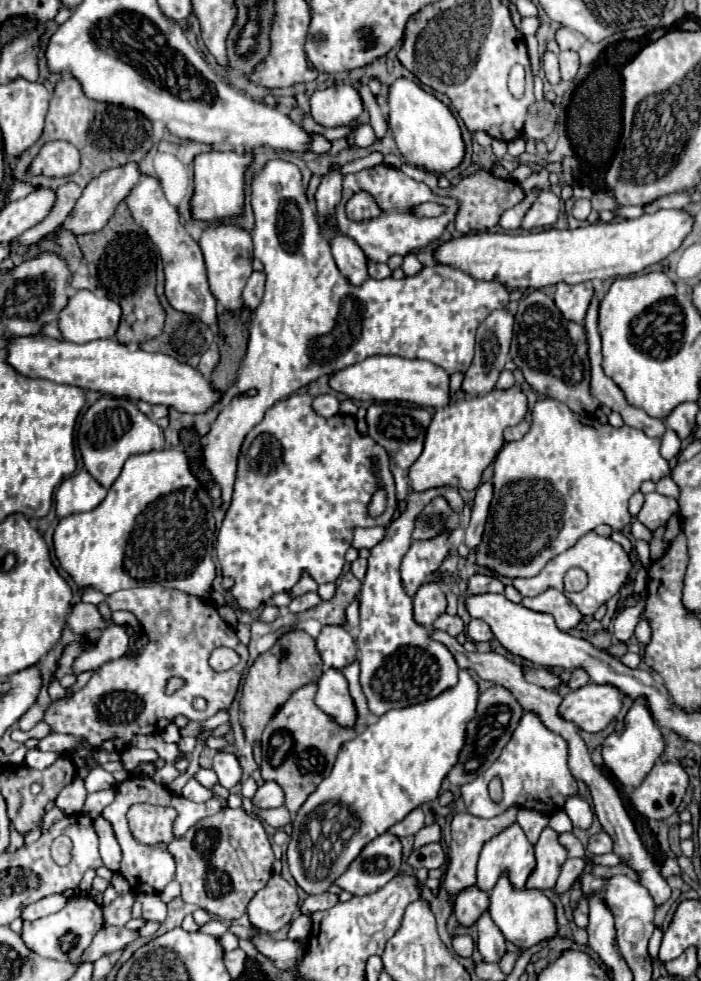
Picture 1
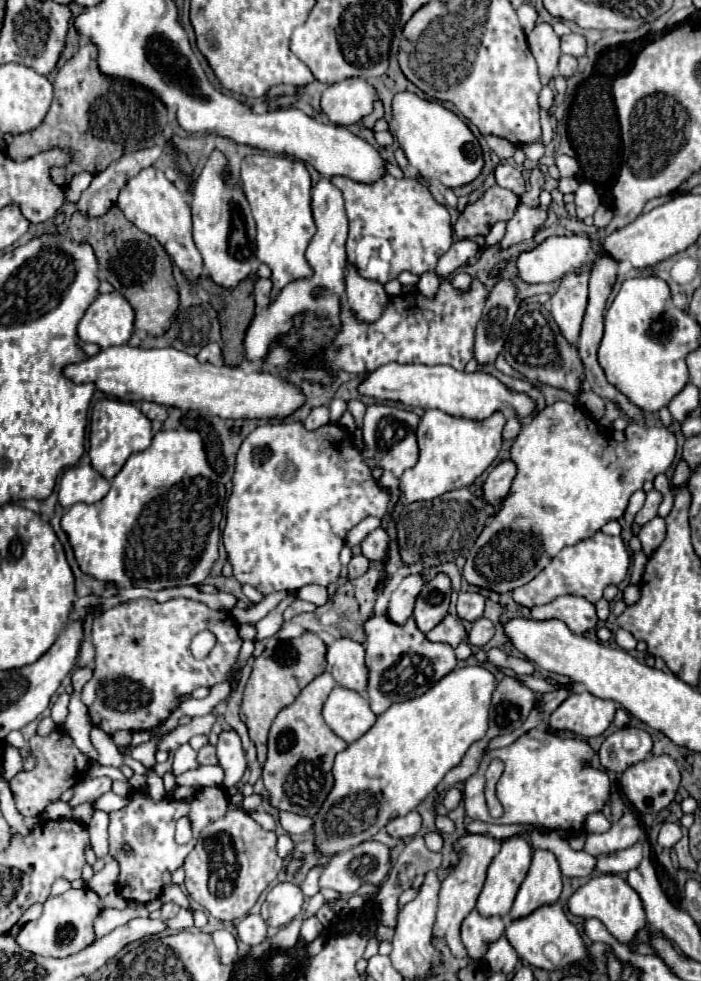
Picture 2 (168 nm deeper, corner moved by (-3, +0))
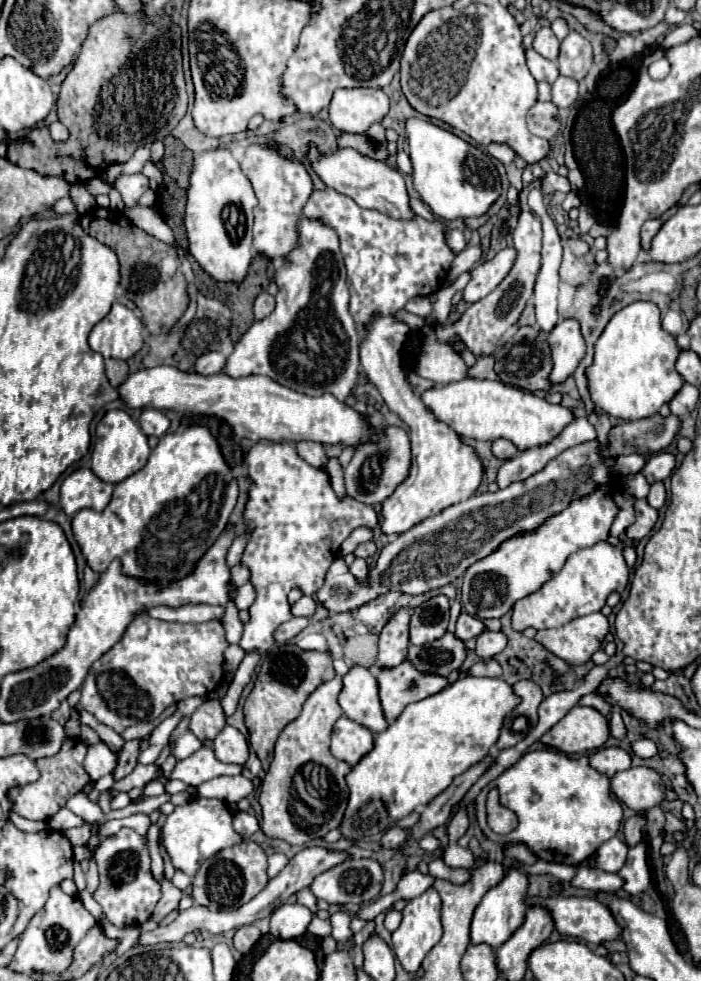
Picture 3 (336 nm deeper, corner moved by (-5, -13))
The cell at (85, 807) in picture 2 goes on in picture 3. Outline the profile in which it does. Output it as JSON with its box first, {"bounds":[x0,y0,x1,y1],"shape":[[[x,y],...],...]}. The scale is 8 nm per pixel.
{"bounds":[49,807,87,831],"shape":[[[63,807],[57,815],[53,815],[53,817],[49,819],[49,827],[55,829],[55,831],[67,831],[67,829],[71,829],[71,827],[81,827],[81,825],[85,825],[85,823],[87,823],[87,821],[85,821],[83,817],[71,813],[67,807]]]}

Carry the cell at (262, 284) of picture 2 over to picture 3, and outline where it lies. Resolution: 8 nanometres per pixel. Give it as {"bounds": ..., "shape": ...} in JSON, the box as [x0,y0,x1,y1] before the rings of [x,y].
{"bounds":[255,291,275,319],"shape":[[[263,291],[257,299],[255,299],[255,319],[265,319],[267,315],[273,313],[273,307],[275,307],[275,297],[269,295],[267,291]]]}

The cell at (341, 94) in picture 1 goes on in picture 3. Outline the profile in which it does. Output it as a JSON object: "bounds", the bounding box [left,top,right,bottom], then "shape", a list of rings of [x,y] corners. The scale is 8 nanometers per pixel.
{"bounds":[329,89,389,133],"shape":[[[337,89],[329,105],[329,121],[345,133],[367,131],[389,111],[389,97],[381,89]]]}

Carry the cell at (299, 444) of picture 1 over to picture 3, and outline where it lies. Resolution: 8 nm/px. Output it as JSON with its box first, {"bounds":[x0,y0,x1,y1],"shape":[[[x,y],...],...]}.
{"bounds":[239,443,379,653],"shape":[[[255,443],[247,453],[247,467],[253,485],[249,485],[243,511],[249,541],[241,565],[251,571],[249,581],[255,587],[257,599],[249,609],[251,619],[239,645],[247,653],[257,647],[263,653],[273,647],[277,627],[293,617],[287,605],[289,591],[297,587],[303,595],[315,595],[325,583],[327,569],[339,557],[341,543],[357,527],[377,527],[379,515],[371,505],[349,495],[339,499],[331,487],[329,473],[301,459],[291,443]]]}

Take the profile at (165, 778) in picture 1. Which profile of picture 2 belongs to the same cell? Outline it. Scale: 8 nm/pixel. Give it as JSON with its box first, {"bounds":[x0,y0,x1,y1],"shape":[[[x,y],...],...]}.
{"bounds":[173,744,199,774],"shape":[[[189,744],[179,746],[177,752],[173,754],[173,774],[183,774],[183,772],[193,770],[193,768],[199,768],[197,752]]]}

